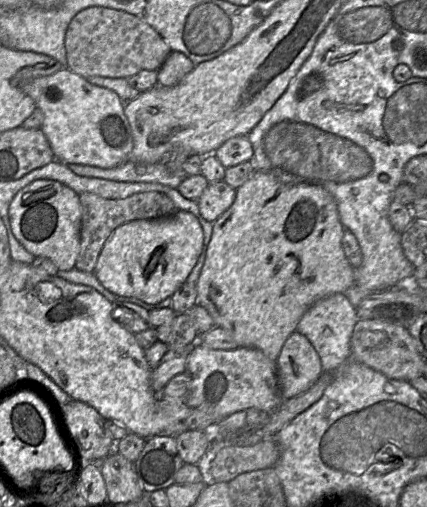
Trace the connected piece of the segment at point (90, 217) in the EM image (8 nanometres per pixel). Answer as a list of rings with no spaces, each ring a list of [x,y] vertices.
[[[150,191],[132,194],[123,199],[105,199],[94,193],[79,194],[82,210],[80,251],[75,263],[79,271],[93,272],[100,252],[113,231],[122,224],[137,219],[158,219],[174,214],[178,209],[164,193]]]

